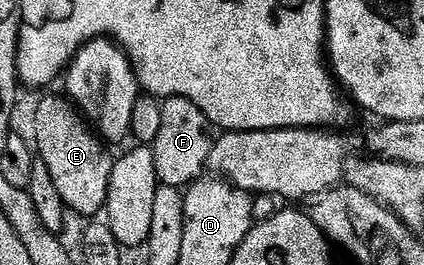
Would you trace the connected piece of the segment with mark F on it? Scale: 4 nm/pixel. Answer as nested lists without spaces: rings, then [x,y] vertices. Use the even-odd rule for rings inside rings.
[[[164,99],[162,105],[164,108],[160,111],[160,128],[156,131],[156,143],[151,144],[156,177],[163,186],[165,183],[168,187],[184,189],[205,170],[208,151],[213,145],[213,140],[208,139],[210,127],[204,114],[193,107],[190,101]]]

